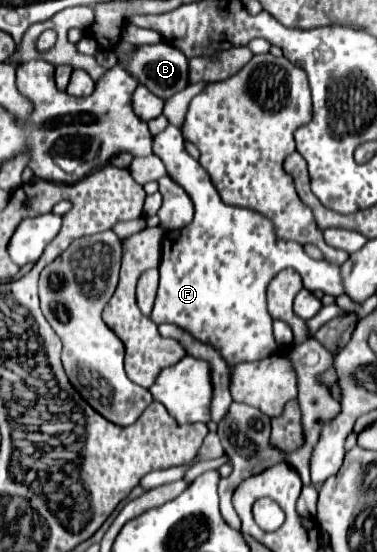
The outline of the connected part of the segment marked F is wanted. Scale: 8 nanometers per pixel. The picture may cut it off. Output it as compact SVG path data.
M169 124L155 136L153 152L163 160L169 176L183 186L195 206L191 224L183 230L167 232L161 242L161 280L151 312L155 324L169 322L185 328L197 340L213 344L229 366L235 366L277 352L265 292L281 270L295 268L311 292L345 294L339 264L309 258L301 244L277 238L269 218L249 208L225 204L211 184L209 174L185 152L185 140L177 126Z

